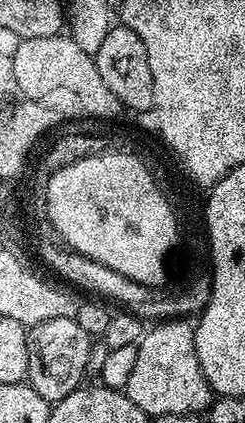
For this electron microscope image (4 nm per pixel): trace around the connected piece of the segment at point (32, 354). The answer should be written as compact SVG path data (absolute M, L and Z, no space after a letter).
M54 317L51 321L39 321L39 325L28 328L27 365L29 386L50 405L63 401L87 379L87 357L94 340L71 317Z

